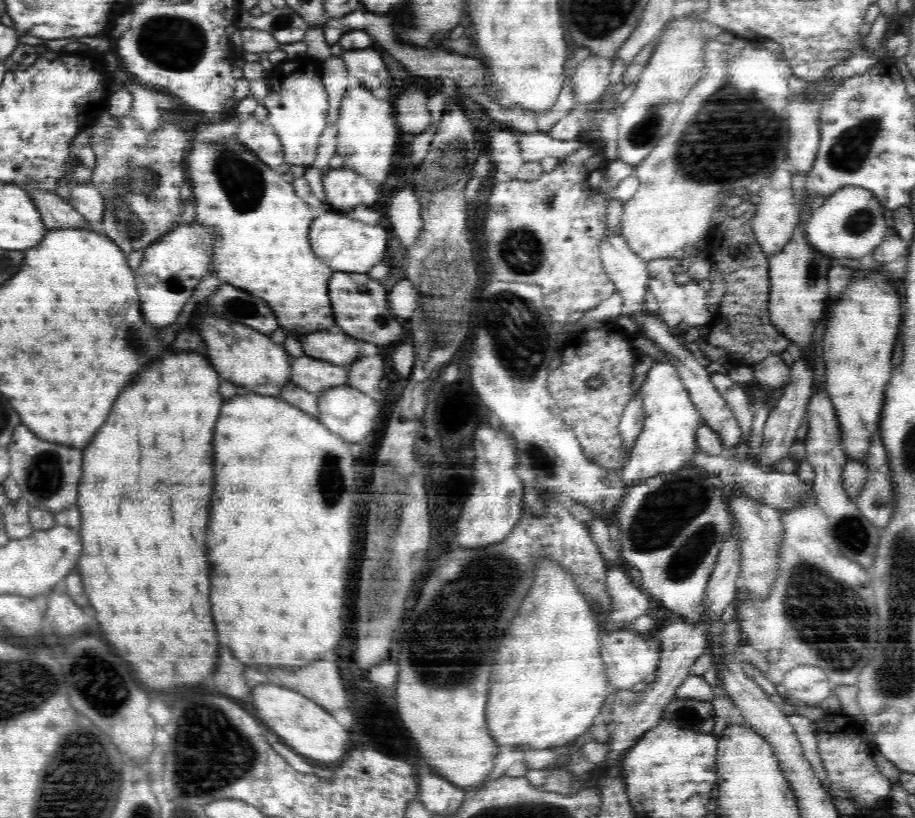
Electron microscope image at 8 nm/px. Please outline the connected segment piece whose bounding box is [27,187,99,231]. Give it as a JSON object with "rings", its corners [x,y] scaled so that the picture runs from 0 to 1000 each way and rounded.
{"rings":[[[31,231],[37,252],[44,260],[45,270],[52,281],[66,280],[96,280],[108,282],[108,278],[98,274],[90,262],[80,256],[80,252],[59,233],[48,231]]]}

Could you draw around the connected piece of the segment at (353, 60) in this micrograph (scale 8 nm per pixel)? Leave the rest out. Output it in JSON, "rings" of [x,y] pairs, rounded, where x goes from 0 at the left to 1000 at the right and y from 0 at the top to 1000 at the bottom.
{"rings":[[[409,59],[377,61],[373,70],[387,100],[398,103],[405,110],[419,103],[425,104],[425,87]]]}

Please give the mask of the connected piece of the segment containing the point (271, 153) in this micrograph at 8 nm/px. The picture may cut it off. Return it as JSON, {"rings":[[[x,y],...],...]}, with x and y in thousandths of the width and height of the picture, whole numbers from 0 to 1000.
{"rings":[[[274,144],[264,148],[255,166],[295,205],[303,208],[311,199],[306,167],[291,147],[283,149]]]}

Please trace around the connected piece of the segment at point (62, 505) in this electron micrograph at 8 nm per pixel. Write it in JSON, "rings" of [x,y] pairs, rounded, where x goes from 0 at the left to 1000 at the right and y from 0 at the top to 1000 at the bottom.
{"rings":[[[22,517],[15,524],[13,538],[7,545],[11,556],[11,579],[22,595],[32,617],[59,627],[83,617],[85,589],[90,579],[90,550],[44,538]]]}

